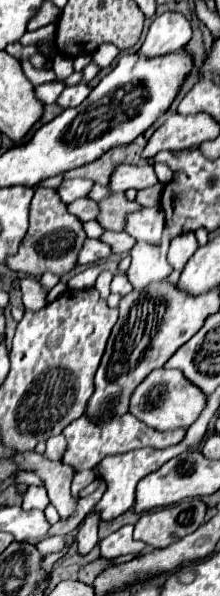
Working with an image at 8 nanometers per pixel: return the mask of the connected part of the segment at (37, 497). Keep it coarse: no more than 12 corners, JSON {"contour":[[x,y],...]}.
{"contour":[[28,488],[22,508],[44,510],[48,494],[44,488]]}

